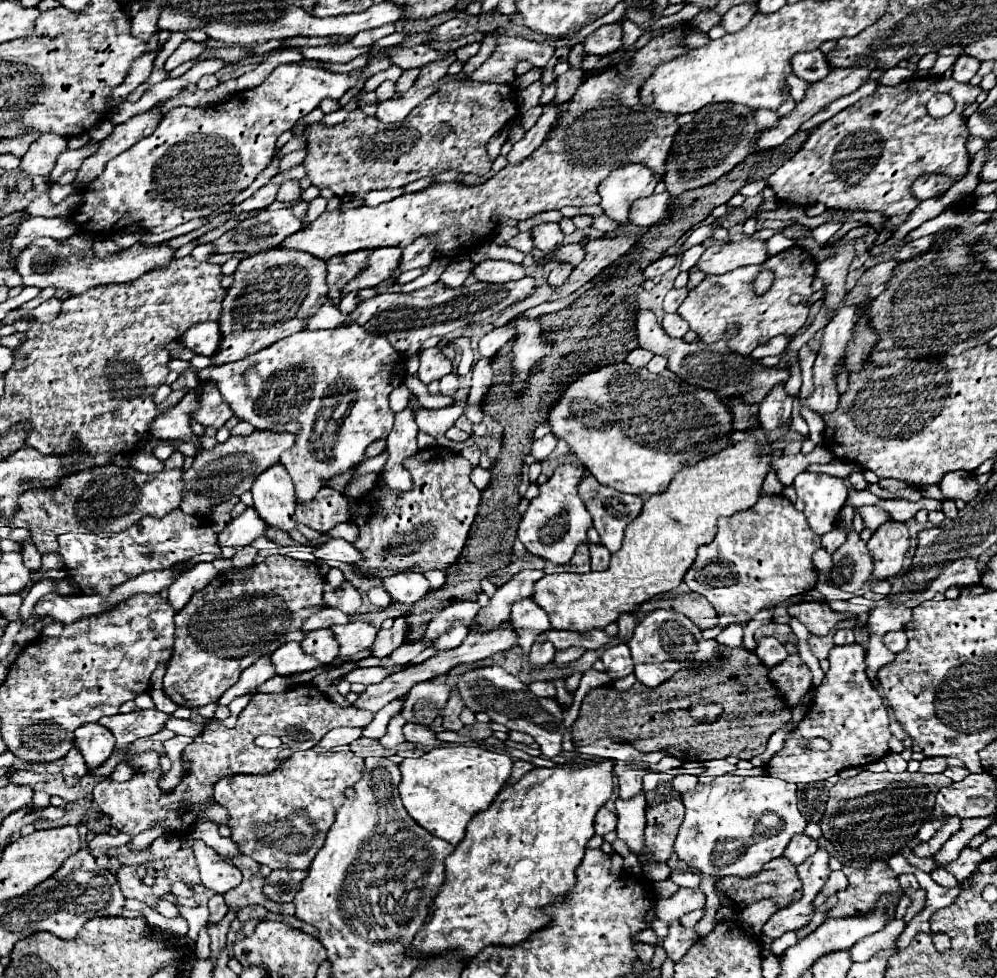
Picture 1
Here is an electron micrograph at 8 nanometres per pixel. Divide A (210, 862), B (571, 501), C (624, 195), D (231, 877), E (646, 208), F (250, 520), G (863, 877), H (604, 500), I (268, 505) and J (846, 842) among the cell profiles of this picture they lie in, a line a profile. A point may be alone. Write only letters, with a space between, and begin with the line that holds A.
A D
B
C
E
F
G
H
I
J

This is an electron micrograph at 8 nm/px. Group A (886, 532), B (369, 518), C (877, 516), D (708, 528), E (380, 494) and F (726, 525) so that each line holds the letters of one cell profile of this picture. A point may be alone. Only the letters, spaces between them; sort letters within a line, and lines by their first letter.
A
B E
C
D
F

